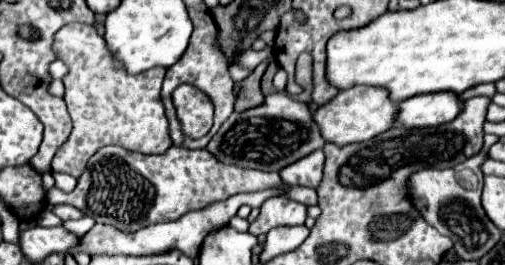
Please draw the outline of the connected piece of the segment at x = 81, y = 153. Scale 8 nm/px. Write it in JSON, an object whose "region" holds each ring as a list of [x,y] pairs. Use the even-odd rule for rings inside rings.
{"region":[[[66,24],[56,34],[54,48],[60,60],[70,66],[70,72],[64,78],[64,100],[74,122],[68,142],[60,146],[56,158],[52,160],[54,172],[64,172],[80,178],[90,156],[108,144],[118,144],[126,150],[142,154],[164,154],[172,146],[168,118],[160,100],[166,68],[128,74],[124,64],[112,56],[96,28],[86,24]]]}

